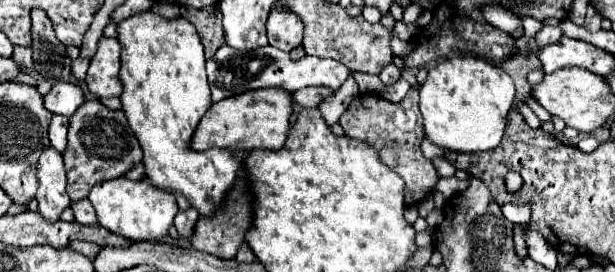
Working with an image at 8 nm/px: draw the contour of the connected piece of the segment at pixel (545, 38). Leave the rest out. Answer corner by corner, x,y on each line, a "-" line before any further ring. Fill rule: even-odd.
545,25
537,35
535,35
535,43
537,47
547,47
547,45
553,45
561,39
561,29
559,27
551,27
551,25

